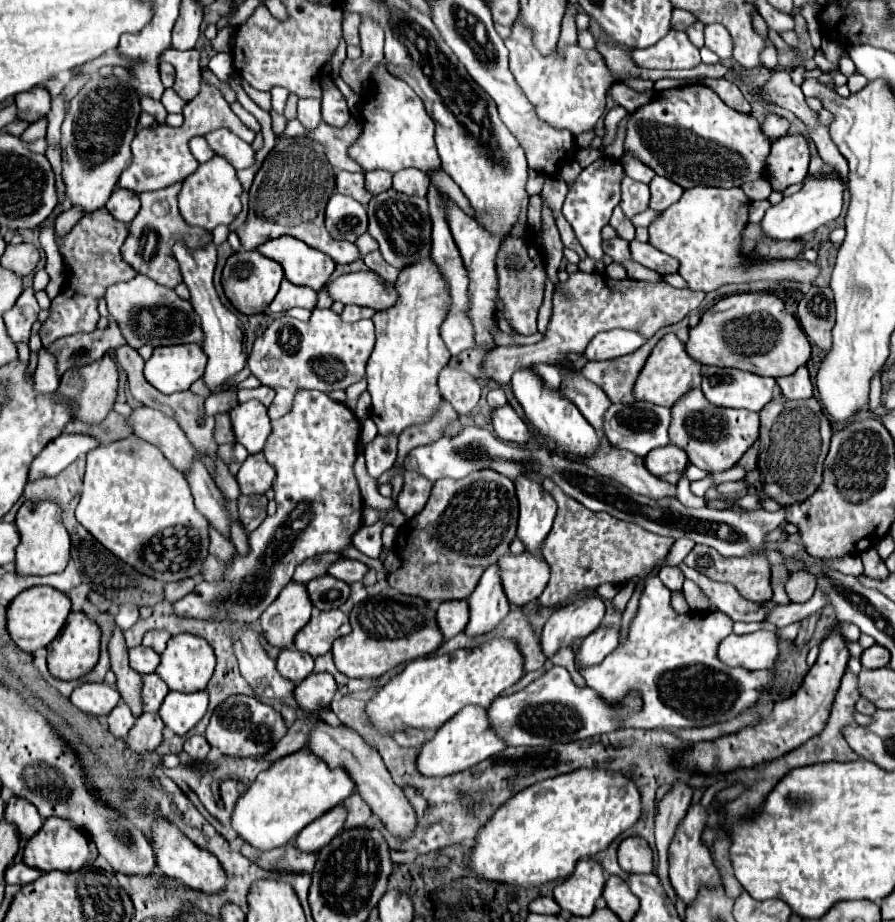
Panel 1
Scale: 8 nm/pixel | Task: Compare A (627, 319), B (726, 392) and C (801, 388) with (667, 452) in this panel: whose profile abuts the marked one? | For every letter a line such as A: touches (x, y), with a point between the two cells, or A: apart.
A: apart
B: apart
C: apart

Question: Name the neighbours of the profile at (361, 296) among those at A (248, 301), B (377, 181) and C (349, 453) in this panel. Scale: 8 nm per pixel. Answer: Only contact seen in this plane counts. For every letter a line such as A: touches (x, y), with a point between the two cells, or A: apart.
A: apart
B: apart
C: apart

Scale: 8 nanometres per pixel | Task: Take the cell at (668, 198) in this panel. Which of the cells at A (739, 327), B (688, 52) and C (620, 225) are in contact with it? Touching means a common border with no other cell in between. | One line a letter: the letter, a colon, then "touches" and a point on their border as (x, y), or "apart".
A: apart
B: apart
C: apart

